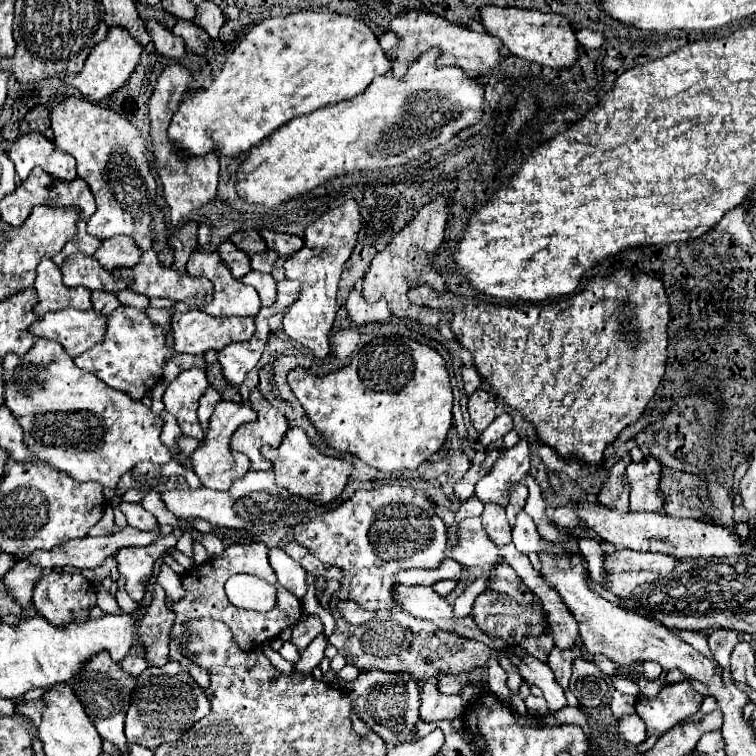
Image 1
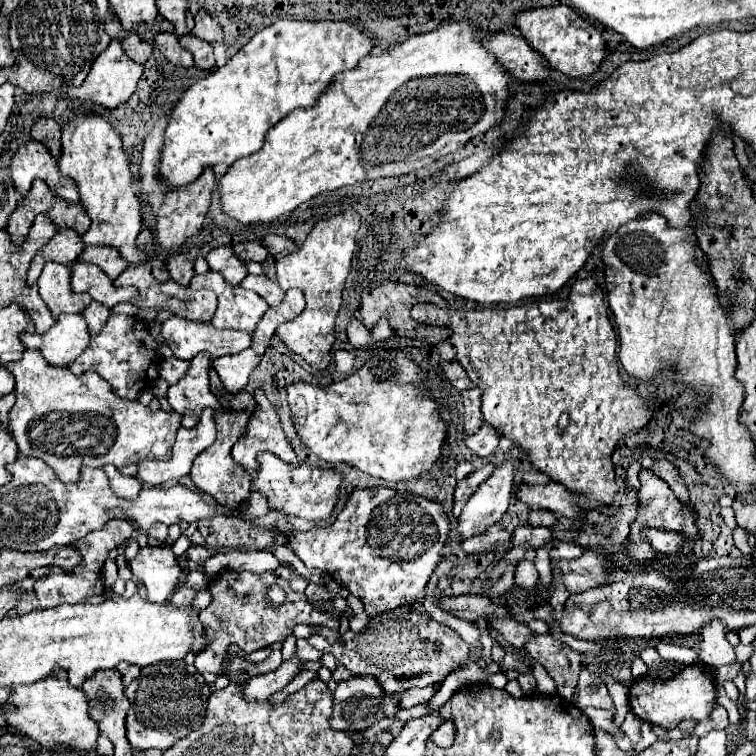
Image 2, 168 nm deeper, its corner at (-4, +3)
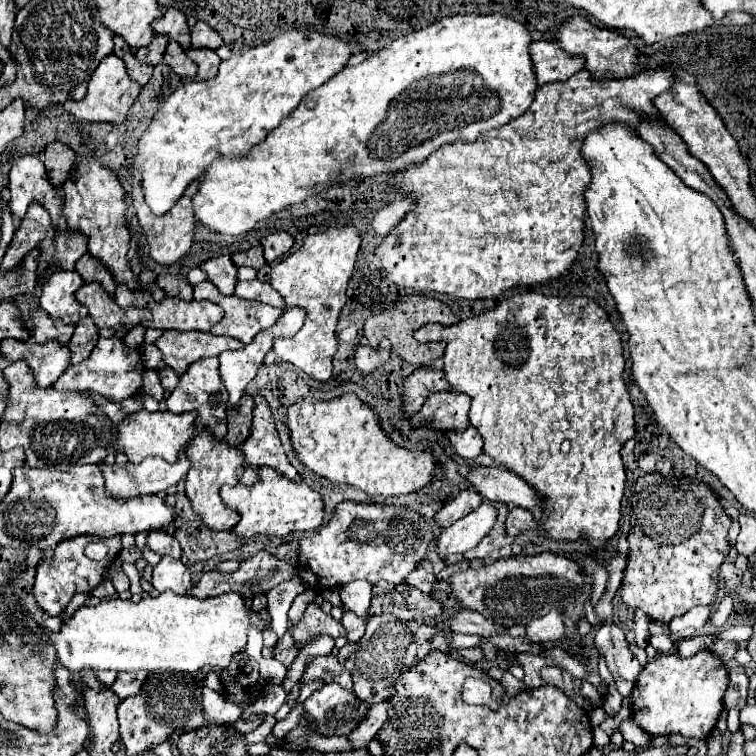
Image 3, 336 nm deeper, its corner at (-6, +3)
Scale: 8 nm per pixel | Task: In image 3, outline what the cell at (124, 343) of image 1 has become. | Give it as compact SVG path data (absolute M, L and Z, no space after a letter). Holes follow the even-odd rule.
M108 337L108 339L98 339L90 357L76 367L68 367L52 387L58 389L58 391L92 389L92 391L108 397L110 401L122 401L122 399L132 397L134 393L140 391L142 371L144 371L144 365L142 365L142 359L140 359L140 349L130 349L130 347L124 345L122 339Z

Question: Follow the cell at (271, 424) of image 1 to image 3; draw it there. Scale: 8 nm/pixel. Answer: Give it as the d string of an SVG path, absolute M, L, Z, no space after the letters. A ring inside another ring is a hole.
M256 395L254 397L254 413L252 413L252 433L248 441L242 445L244 453L244 475L240 477L240 483L252 485L258 481L258 471L260 467L272 467L274 471L282 473L290 481L300 481L298 471L290 465L286 459L286 453L282 449L278 431L274 427L274 417L270 413L270 407L264 397Z

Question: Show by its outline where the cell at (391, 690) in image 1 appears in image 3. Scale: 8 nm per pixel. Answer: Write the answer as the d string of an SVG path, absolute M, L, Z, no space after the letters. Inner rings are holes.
M324 683L304 703L304 713L314 717L320 735L350 735L356 725L366 717L370 705L358 701L352 691L342 689L338 683Z

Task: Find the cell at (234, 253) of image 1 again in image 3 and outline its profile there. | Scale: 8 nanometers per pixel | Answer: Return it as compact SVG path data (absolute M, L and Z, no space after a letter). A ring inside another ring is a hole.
M228 255L210 259L200 265L206 277L220 289L222 295L232 295L236 287L236 267Z

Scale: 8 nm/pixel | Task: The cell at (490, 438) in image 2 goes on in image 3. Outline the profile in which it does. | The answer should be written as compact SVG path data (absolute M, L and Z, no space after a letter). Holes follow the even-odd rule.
M468 427L466 431L446 431L444 435L450 439L454 453L464 459L474 459L482 453L484 441L474 427Z

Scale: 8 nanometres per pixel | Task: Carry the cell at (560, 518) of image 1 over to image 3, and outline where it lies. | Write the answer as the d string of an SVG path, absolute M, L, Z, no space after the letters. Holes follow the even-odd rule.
M510 507L510 513L506 517L506 533L508 535L518 535L528 529L532 529L534 515L530 511L524 511L520 507Z

